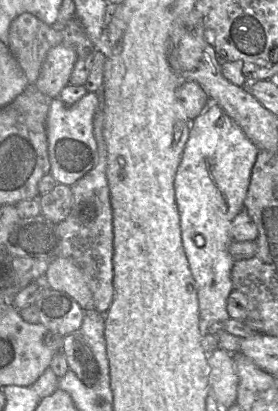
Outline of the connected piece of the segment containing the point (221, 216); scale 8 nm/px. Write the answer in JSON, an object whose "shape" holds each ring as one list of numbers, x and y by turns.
{"shape":[[216,104,192,120,174,180,182,243,195,280,204,334,215,334,219,347,230,354,240,352,242,340,222,329,222,323,230,318,227,300,233,290,231,270,235,261,228,251,233,242,230,230,233,219,244,209,258,152,241,127]]}

